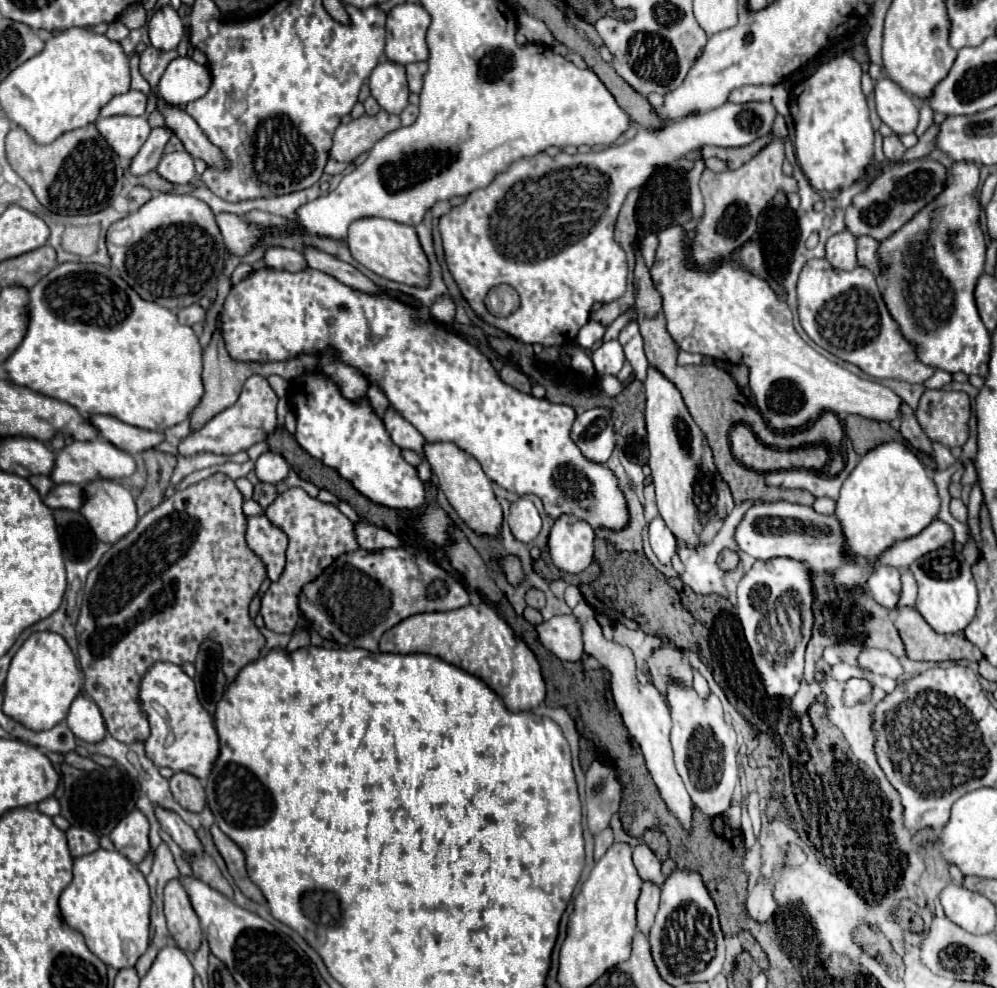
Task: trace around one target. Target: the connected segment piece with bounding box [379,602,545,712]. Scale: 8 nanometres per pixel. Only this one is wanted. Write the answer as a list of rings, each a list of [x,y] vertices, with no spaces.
[[[485,602],[467,604],[467,606],[451,610],[451,612],[425,612],[425,614],[409,616],[403,622],[395,624],[395,628],[391,628],[383,634],[379,650],[381,652],[395,652],[395,654],[423,652],[423,654],[437,656],[437,658],[441,658],[441,660],[445,660],[445,662],[477,676],[479,680],[483,680],[503,700],[503,704],[511,712],[533,710],[545,700],[545,682],[543,682],[537,658],[527,648],[527,644],[515,636],[515,632],[509,628],[509,624]]]

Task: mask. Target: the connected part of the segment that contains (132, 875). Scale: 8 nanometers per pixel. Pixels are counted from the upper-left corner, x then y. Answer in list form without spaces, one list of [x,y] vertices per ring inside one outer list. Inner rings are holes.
[[[95,850],[73,862],[73,880],[61,892],[59,908],[65,924],[83,934],[87,948],[117,970],[135,966],[149,944],[149,886],[145,876],[119,852]]]

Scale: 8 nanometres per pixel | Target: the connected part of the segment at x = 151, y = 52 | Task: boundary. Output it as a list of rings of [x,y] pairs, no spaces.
[[[147,46],[143,52],[141,52],[141,64],[139,64],[139,72],[141,76],[151,84],[151,94],[147,96],[147,110],[145,114],[151,114],[155,110],[155,94],[157,94],[157,84],[159,84],[159,78],[163,76],[165,68],[169,66],[171,60],[175,60],[179,54],[177,50],[169,50],[169,52],[163,52],[163,50],[157,50],[153,46]]]

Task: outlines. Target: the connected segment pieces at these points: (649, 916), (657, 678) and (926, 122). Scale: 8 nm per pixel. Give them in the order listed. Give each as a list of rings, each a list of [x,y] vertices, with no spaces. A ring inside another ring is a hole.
[[[645,880],[641,886],[641,894],[637,900],[637,928],[647,934],[653,920],[655,920],[655,912],[659,908],[659,894],[661,888],[655,882]]]
[[[661,638],[661,646],[649,654],[647,666],[651,672],[653,684],[659,688],[661,694],[663,694],[663,688],[667,688],[667,676],[675,676],[685,684],[693,684],[691,664],[687,662],[685,652],[677,648],[669,638]]]
[[[921,106],[921,118],[919,118],[919,126],[917,126],[917,136],[921,136],[931,124],[933,124],[933,110],[931,108],[927,108],[927,106]]]

